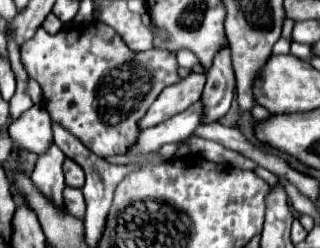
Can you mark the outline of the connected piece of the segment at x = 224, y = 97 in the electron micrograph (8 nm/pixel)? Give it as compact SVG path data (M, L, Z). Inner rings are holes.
M223 47L223 51L215 55L213 67L207 69L205 75L207 75L207 85L203 89L203 105L205 105L203 123L213 123L229 111L233 101L235 73L231 65L229 47Z

